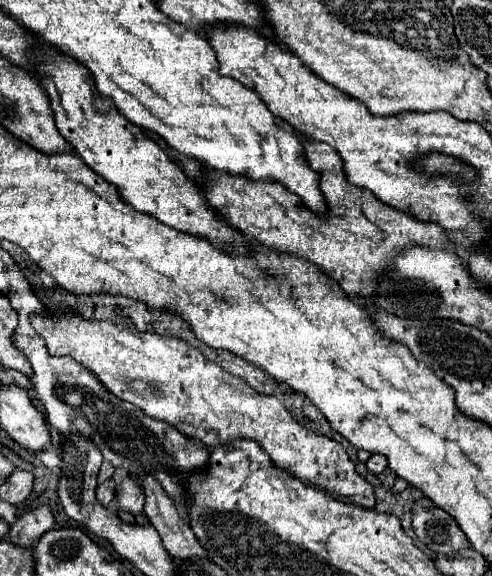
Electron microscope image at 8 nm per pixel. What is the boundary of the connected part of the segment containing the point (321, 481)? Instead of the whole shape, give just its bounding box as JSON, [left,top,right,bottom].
[41,314,375,508]

